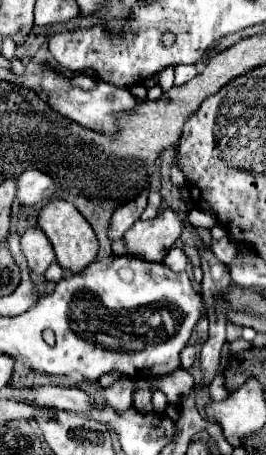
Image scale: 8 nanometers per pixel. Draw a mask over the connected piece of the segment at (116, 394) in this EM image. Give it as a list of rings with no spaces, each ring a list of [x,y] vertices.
[[[130,381],[114,383],[106,389],[102,389],[100,395],[110,407],[114,407],[114,411],[118,415],[122,415],[128,407],[132,407],[132,385],[130,385]]]

